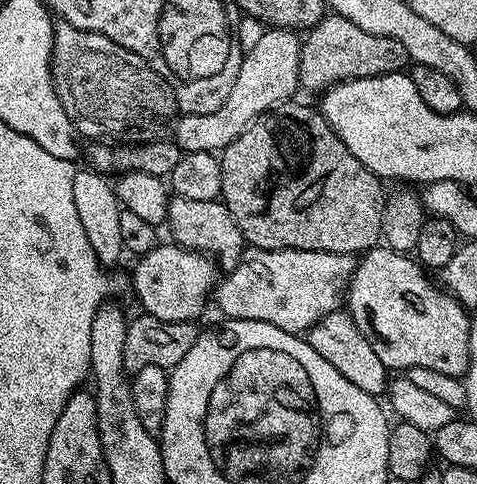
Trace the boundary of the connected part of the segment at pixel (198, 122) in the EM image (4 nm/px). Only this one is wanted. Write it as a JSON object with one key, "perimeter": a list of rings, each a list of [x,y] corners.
{"perimeter":[[[269,27],[263,38],[249,51],[241,56],[239,77],[227,93],[227,101],[219,105],[217,111],[199,113],[198,115],[182,114],[171,128],[171,138],[182,152],[207,153],[224,151],[239,133],[243,133],[260,115],[288,103],[299,91],[299,57],[301,56],[301,39],[298,32],[283,27]]]}

